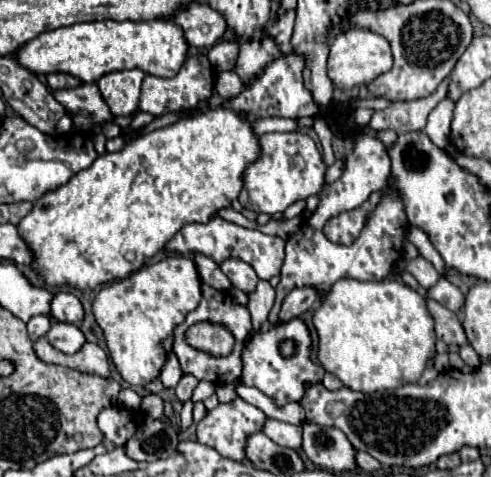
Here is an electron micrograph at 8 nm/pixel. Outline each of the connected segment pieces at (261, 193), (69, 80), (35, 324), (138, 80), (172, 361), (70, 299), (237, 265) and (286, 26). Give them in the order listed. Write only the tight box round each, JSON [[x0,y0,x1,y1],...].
[[238,131,326,215],[46,73,80,91],[28,315,52,341],[96,69,146,117],[160,353,182,387],[50,291,84,325],[220,259,258,293],[264,13,296,53]]

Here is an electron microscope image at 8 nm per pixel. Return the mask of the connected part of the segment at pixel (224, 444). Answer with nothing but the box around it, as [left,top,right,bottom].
[198,397,266,461]

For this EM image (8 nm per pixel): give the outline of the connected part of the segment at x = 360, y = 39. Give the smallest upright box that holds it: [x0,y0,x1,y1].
[328,29,394,89]

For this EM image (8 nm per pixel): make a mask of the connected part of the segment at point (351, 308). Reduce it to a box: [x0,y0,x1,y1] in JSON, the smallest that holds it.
[312,279,436,393]

